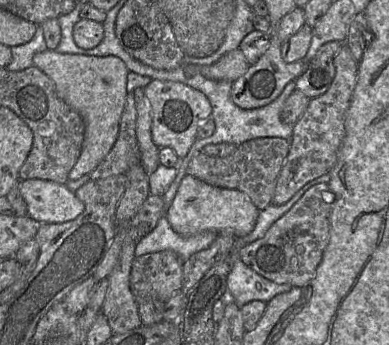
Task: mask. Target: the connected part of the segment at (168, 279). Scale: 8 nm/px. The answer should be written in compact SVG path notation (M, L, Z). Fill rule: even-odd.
M159 251L135 256L130 273L130 287L139 304L145 297L157 297L165 302L177 291L182 290L183 261L172 251Z

